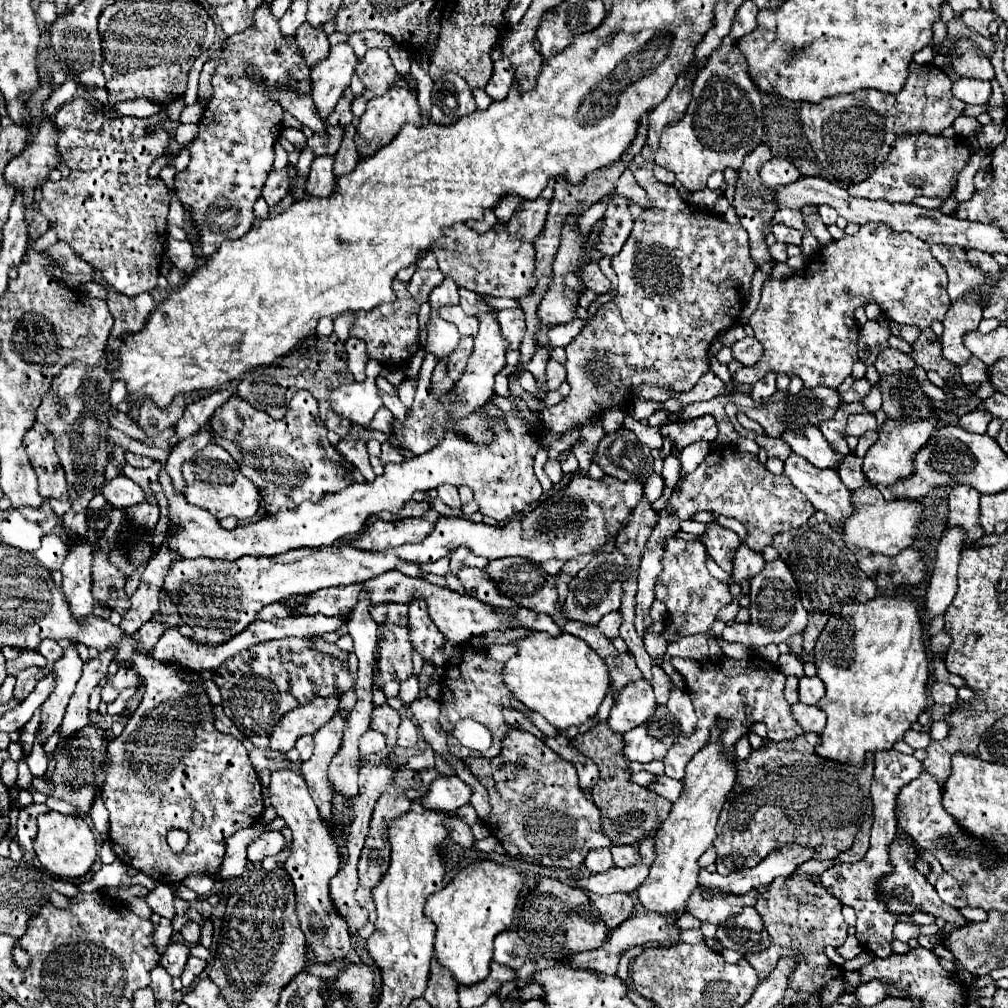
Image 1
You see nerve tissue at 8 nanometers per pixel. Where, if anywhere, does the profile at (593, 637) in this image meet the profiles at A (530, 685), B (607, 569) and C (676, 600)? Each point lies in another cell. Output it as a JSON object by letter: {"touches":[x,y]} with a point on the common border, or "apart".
{"A":{"touches":[585,642]},"B":{"touches":[582,621]},"C":"apart"}

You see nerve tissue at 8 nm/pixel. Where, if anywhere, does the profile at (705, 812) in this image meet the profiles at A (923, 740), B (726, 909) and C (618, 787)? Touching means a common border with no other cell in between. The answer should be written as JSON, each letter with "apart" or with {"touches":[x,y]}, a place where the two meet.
{"A":"apart","B":{"touches":[687,900]},"C":{"touches":[666,816]}}

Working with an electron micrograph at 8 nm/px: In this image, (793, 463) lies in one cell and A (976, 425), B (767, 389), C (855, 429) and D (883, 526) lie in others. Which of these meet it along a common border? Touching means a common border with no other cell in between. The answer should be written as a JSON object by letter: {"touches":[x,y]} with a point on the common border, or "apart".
{"A":"apart","B":"apart","C":"apart","D":{"touches":[850,514]}}

